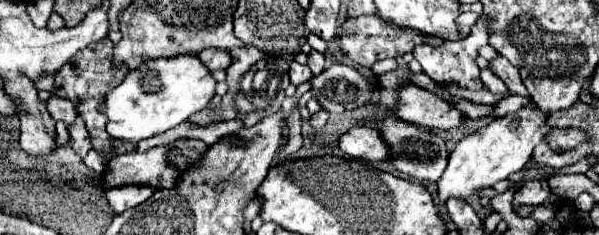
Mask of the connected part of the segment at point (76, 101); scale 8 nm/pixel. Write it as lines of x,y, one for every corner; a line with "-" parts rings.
107,37
89,45
83,53
75,53
75,57
71,57
71,61
67,61
67,65
63,65
59,69
59,73
55,73
55,95
69,99
75,105
77,113
87,123
93,149
103,155
127,153
127,151
137,149
137,145
131,145
127,141
111,139
111,135
105,131
107,117
103,117
103,113
99,111
99,103
107,95
107,91
111,91
115,85
119,85
125,75
127,75
125,65
113,65
113,43

